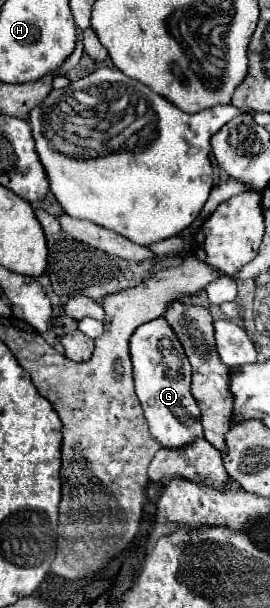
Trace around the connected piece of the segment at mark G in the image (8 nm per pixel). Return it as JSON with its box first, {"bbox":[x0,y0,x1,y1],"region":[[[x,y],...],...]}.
{"bbox":[131,317,203,449],"region":[[[163,317],[141,325],[131,335],[131,361],[135,391],[141,401],[151,435],[159,439],[167,449],[177,449],[187,445],[195,437],[203,437],[199,407],[189,393],[191,365],[175,331]]]}

